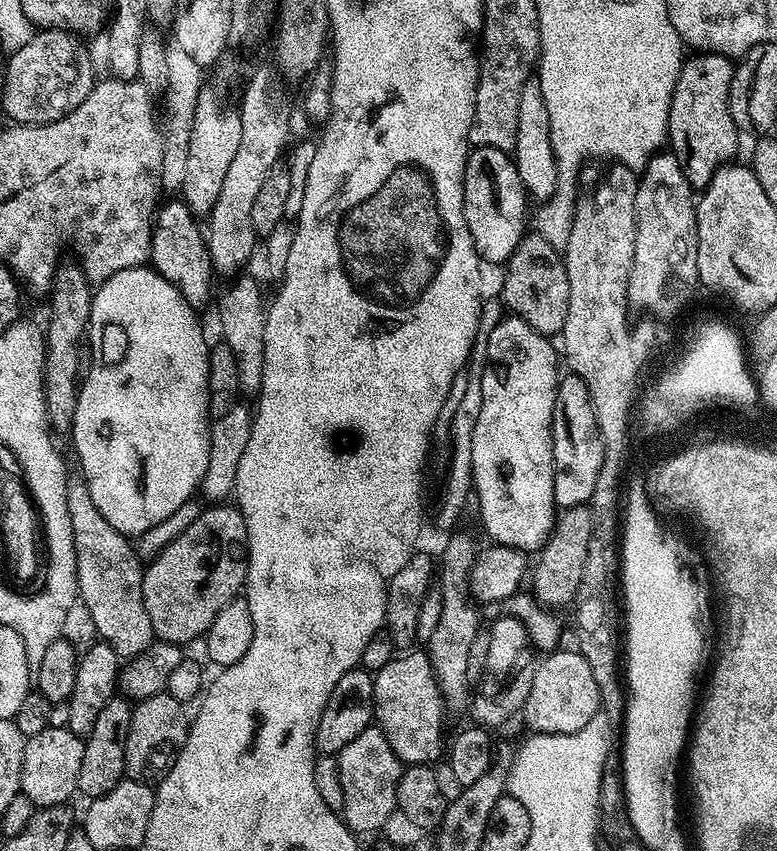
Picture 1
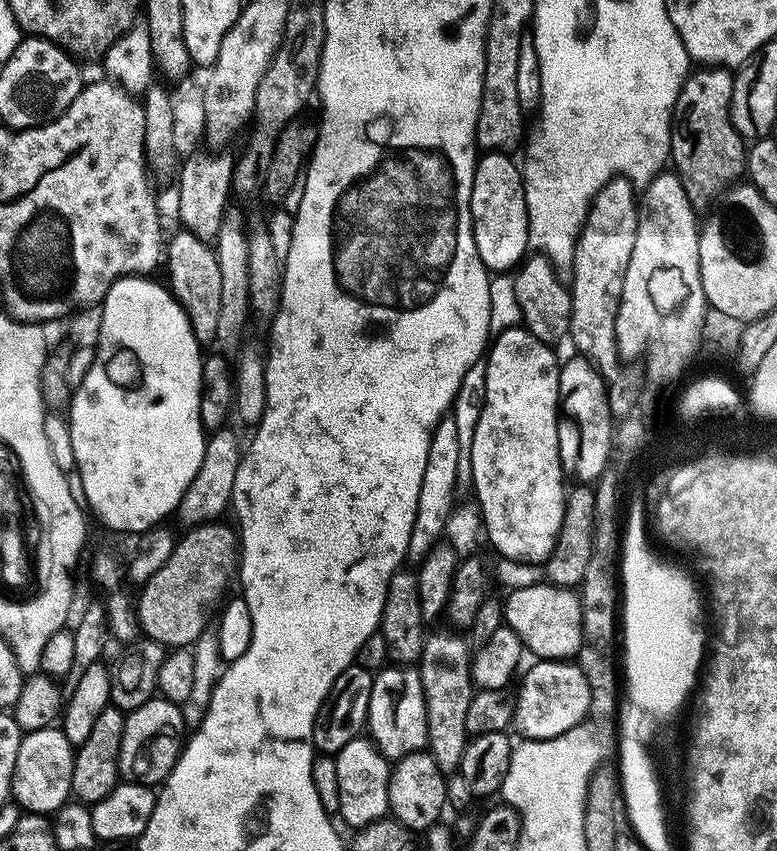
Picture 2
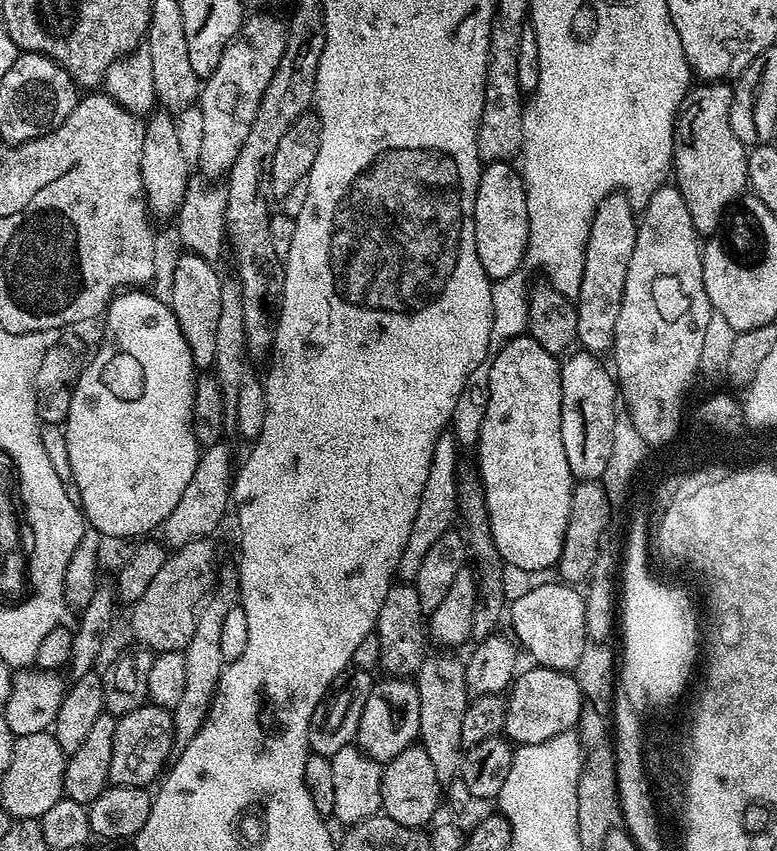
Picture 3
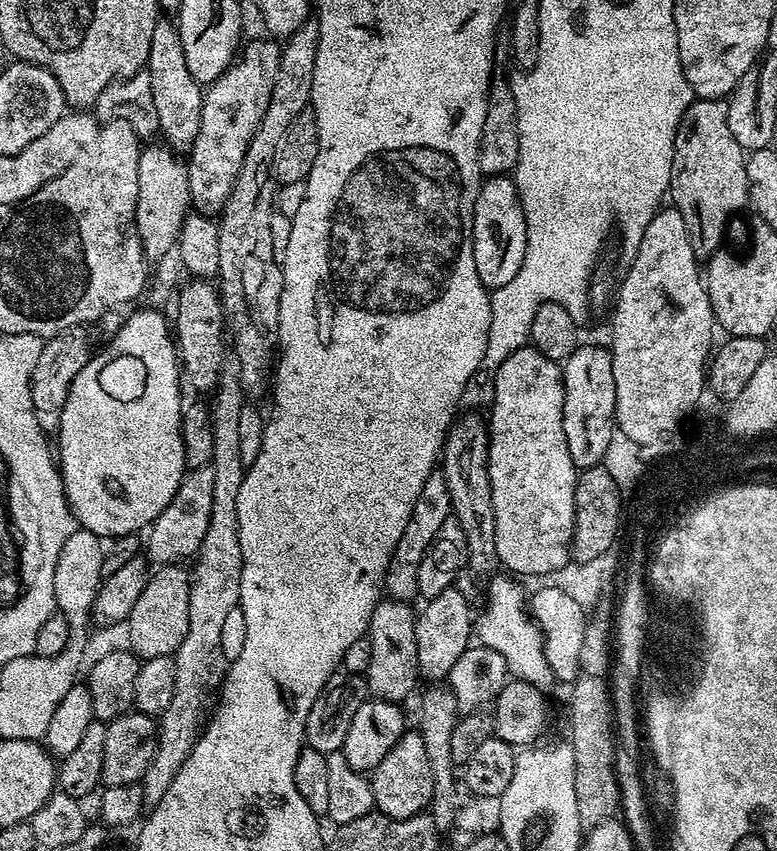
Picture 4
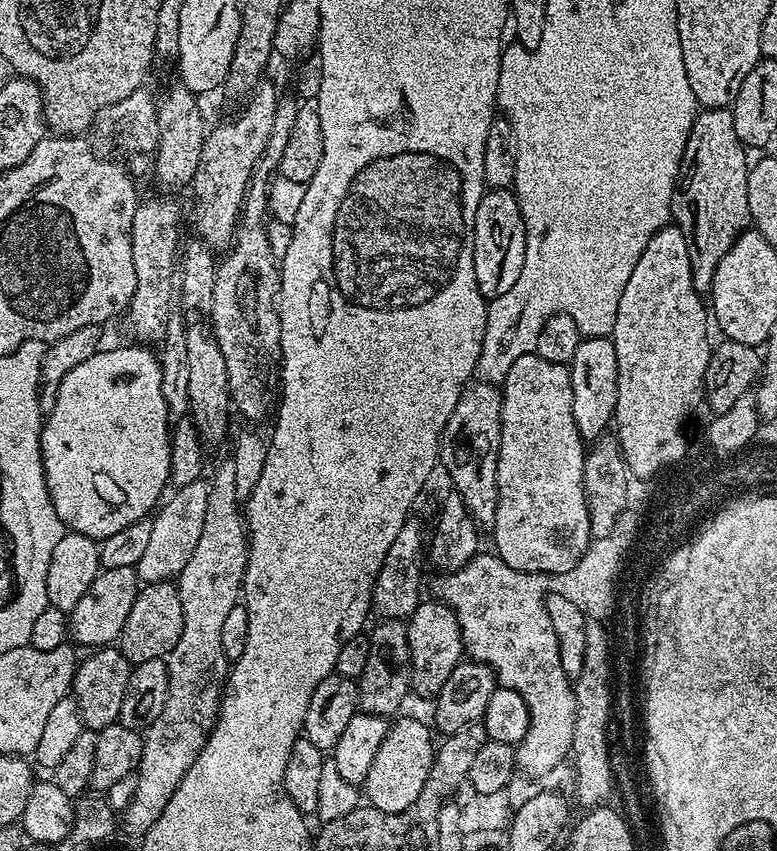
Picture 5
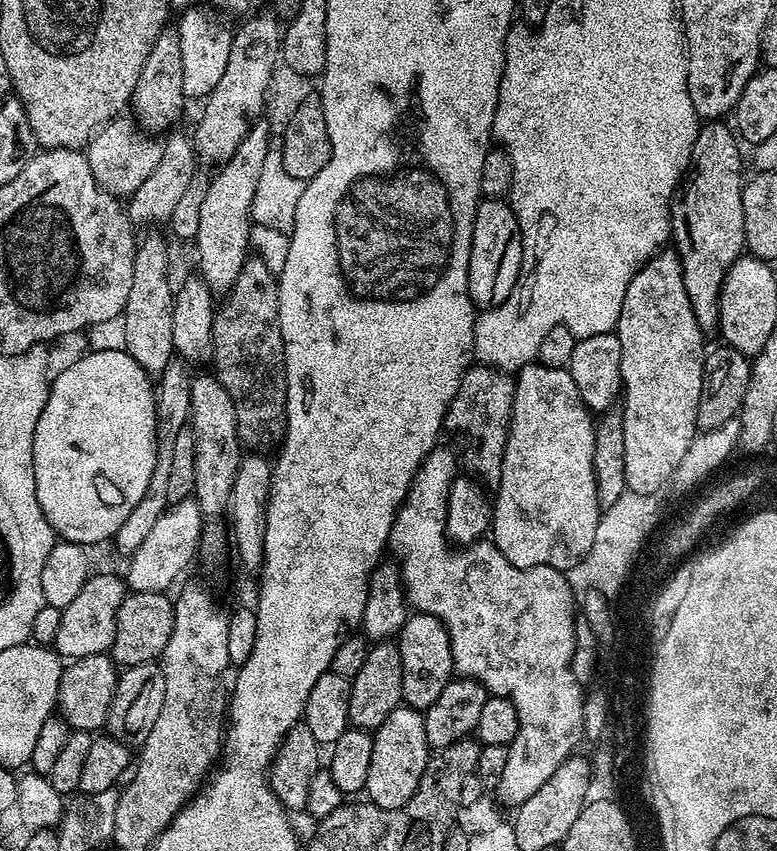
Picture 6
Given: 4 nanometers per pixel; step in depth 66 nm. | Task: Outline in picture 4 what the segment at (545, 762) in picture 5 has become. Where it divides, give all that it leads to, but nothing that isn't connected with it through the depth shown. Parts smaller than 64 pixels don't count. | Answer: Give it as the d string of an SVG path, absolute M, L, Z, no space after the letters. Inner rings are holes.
M496 574L488 584L488 597L484 600L484 613L479 613L474 624L474 636L483 647L498 650L506 658L509 677L530 682L535 688L548 690L554 684L554 677L546 660L544 635L532 618L529 605L526 603L526 592L519 579L511 575Z

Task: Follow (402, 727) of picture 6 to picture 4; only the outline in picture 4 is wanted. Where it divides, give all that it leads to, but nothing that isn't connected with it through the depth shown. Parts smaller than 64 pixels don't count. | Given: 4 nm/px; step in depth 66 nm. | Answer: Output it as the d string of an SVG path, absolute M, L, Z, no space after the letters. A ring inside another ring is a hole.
M406 730L394 746L390 746L390 754L378 762L378 766L370 773L374 790L375 811L395 820L405 820L411 816L419 816L431 805L434 794L434 774L430 770L430 761L426 759L426 745L422 743L419 731Z

